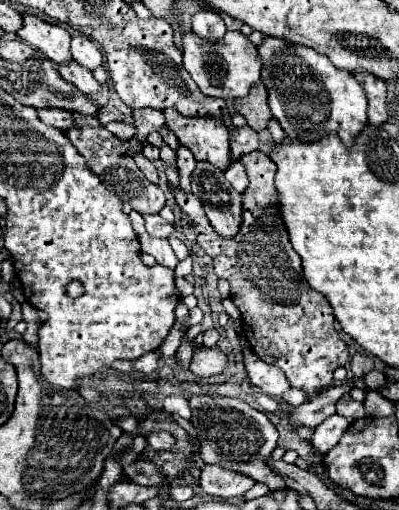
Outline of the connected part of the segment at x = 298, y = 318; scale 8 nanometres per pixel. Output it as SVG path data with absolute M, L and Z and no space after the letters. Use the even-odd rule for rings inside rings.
M260 151L242 157L242 161L246 159L252 161L244 165L250 177L250 185L244 193L244 221L240 233L232 239L218 237L218 233L208 227L208 219L194 193L184 193L172 183L168 183L168 189L172 189L178 207L192 221L196 241L212 257L216 275L230 283L230 297L242 313L244 333L252 351L266 363L280 367L290 387L312 395L332 385L334 369L348 363L348 347L338 337L330 303L322 293L310 289L302 277L300 255L290 245L276 207L276 165Z

